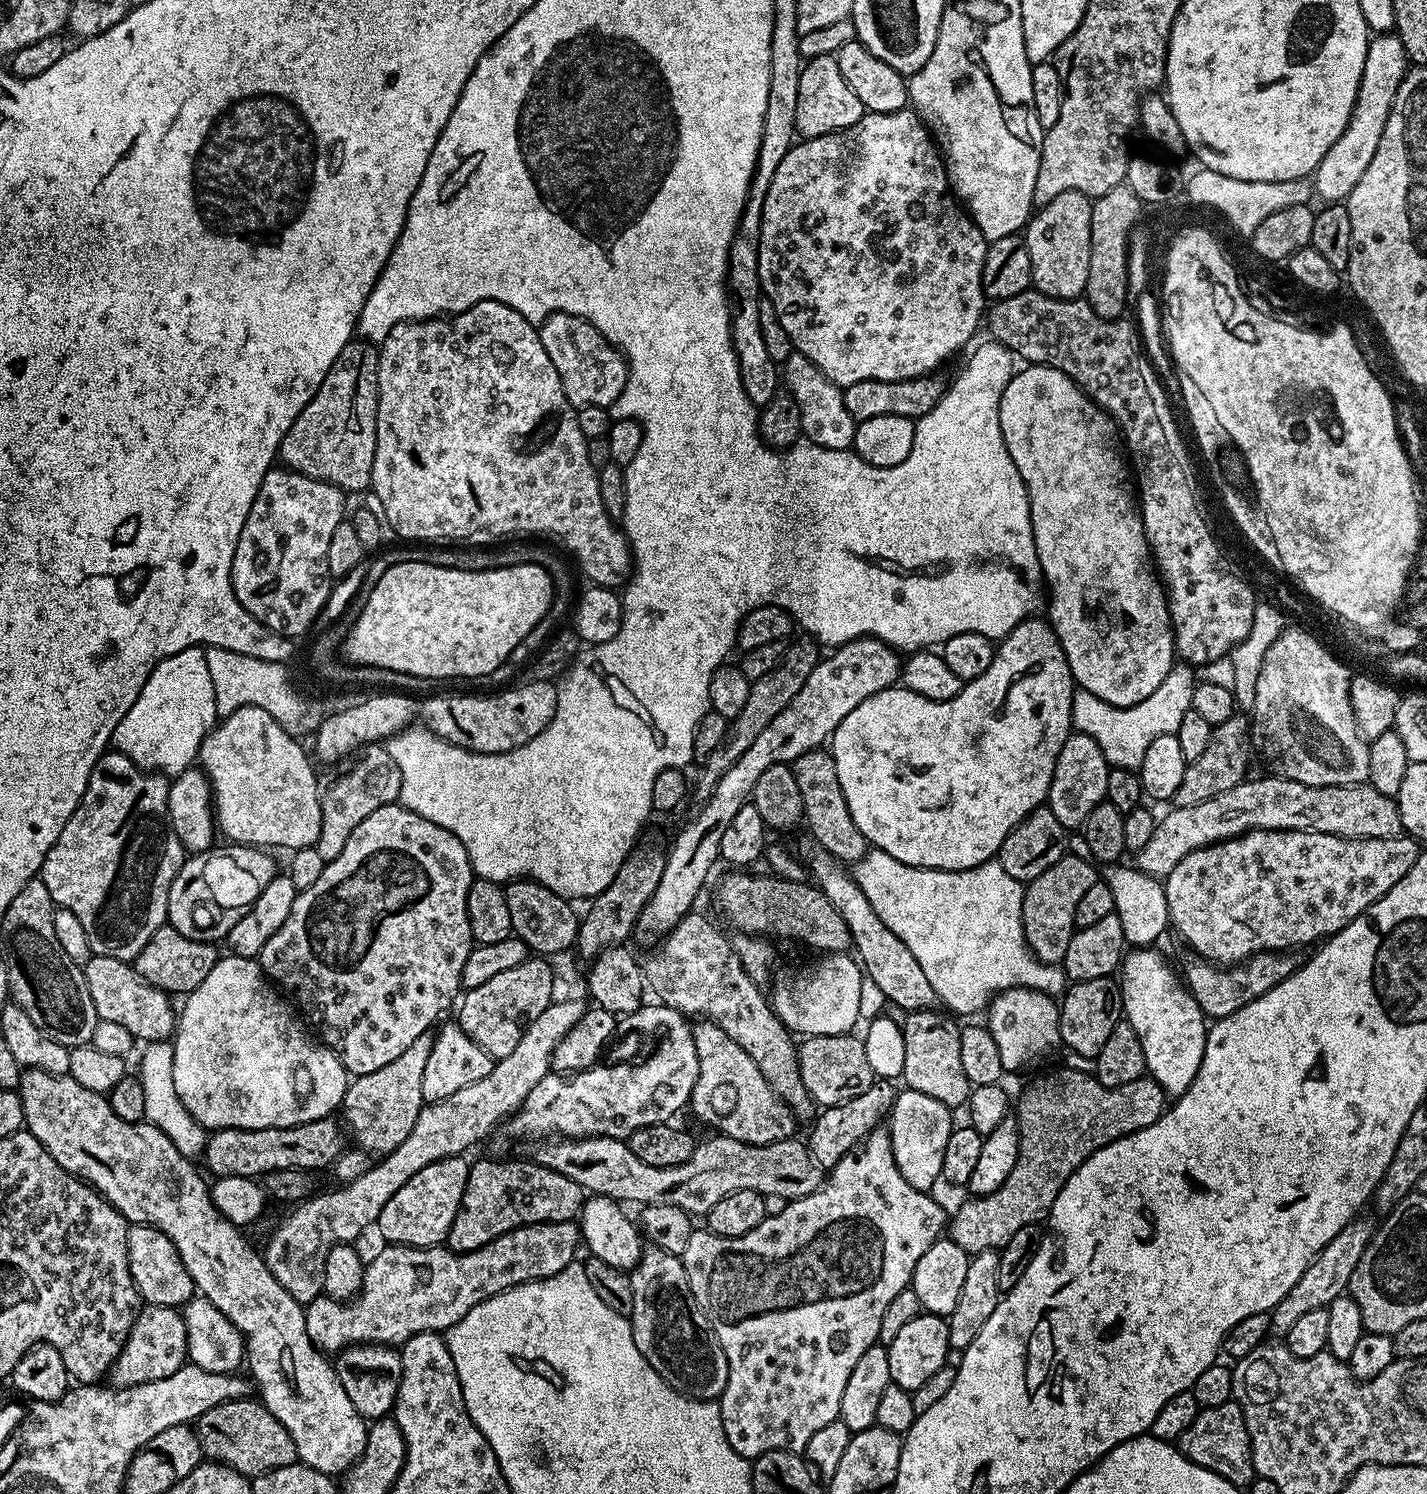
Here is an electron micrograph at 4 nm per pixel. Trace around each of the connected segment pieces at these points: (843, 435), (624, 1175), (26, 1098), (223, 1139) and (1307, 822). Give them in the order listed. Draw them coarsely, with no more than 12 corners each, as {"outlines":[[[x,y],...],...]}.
{"outlines":[[[798,351],[782,380],[802,414],[802,433],[852,448],[858,422],[841,385]],[[712,1134],[678,1166],[609,1136],[536,1163],[585,1193],[706,1214],[734,1190],[797,1200],[826,1179],[800,1138]],[[30,1068],[27,1131],[129,1224],[157,1228],[244,1336],[299,1463],[366,1450],[305,1305],[209,1181],[105,1093]],[[332,1118],[221,1128],[202,1157],[213,1177],[327,1169],[346,1148]],[[1275,774],[1161,815],[1135,867],[1167,878],[1186,854],[1254,830],[1351,840],[1401,835],[1367,782]]]}

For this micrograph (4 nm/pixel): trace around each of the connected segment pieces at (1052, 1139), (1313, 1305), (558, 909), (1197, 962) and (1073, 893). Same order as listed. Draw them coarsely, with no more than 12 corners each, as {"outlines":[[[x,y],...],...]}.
{"outlines":[[[1045,1071],[1015,1101],[1018,1162],[950,1216],[969,1254],[1047,1221],[1102,1146],[1166,1110],[1151,1078]],[[1357,1218],[1306,1266],[1270,1315],[1273,1337],[1347,1293],[1372,1240]],[[547,884],[504,888],[512,931],[529,953],[571,949],[581,917]],[[1292,950],[1242,964],[1203,958],[1182,980],[1205,1017],[1234,1010],[1278,986],[1298,967]],[[1065,854],[1027,881],[1024,937],[1059,965],[1074,909],[1098,883],[1093,865]]]}

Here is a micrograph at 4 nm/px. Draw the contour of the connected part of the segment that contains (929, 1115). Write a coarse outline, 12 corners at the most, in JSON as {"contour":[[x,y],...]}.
{"contour":[[905,1087],[886,1120],[902,1178],[942,1176],[953,1109]]}

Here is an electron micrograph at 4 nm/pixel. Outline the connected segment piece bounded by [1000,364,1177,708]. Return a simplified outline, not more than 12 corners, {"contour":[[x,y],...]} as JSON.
{"contour":[[1060,368],[1000,395],[1047,615],[1083,691],[1172,672],[1115,419]]}

